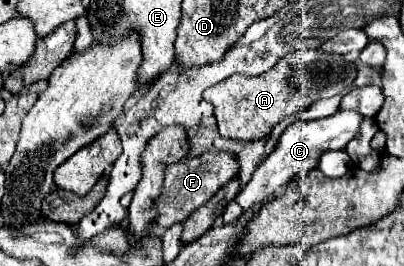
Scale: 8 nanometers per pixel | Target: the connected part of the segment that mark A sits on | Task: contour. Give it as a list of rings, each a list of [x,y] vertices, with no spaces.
[[[322,49],[294,51],[286,55],[270,73],[256,77],[232,75],[226,81],[204,91],[206,101],[214,105],[218,131],[226,139],[260,141],[266,139],[276,123],[284,117],[304,111],[324,97],[346,93],[356,79],[356,65],[348,63],[342,55],[324,53]]]

